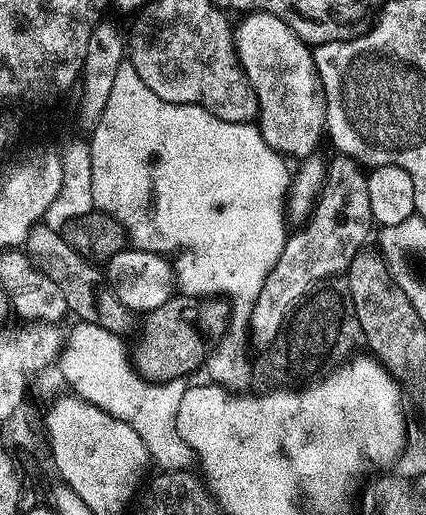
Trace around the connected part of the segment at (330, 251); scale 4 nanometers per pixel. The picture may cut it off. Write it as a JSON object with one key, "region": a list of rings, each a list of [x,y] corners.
{"region":[[[336,154],[335,159],[331,159],[327,165],[326,179],[324,189],[321,190],[321,195],[317,201],[316,206],[314,207],[313,214],[309,218],[309,222],[303,227],[300,228],[299,231],[295,235],[290,234],[286,238],[285,247],[283,249],[283,253],[279,257],[279,261],[276,262],[275,269],[268,274],[267,281],[264,282],[263,289],[260,290],[259,297],[256,299],[255,305],[252,307],[252,317],[249,319],[249,328],[251,330],[251,335],[253,335],[257,339],[262,339],[262,341],[268,341],[270,339],[274,339],[274,337],[279,333],[279,329],[285,323],[287,314],[290,310],[296,306],[298,300],[302,298],[309,291],[309,288],[312,287],[316,283],[320,283],[322,280],[327,278],[334,278],[344,274],[351,264],[353,258],[366,246],[366,239],[373,229],[373,214],[371,213],[371,205],[370,205],[370,197],[367,190],[367,181],[368,174],[366,170],[362,167],[362,164],[358,163],[356,159],[351,158],[349,155]]]}

